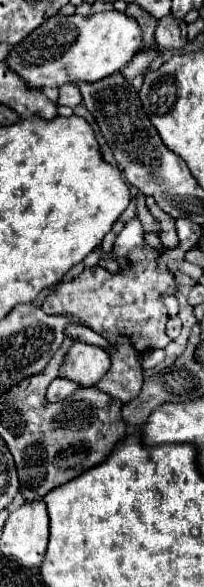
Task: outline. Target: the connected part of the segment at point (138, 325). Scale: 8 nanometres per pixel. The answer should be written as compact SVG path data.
M150 245L134 249L128 255L130 267L118 273L110 273L104 267L86 267L72 281L62 281L42 303L42 309L50 315L70 315L76 317L84 327L106 337L110 343L116 343L116 351L110 355L110 371L96 383L100 391L118 399L122 403L132 401L142 387L142 365L138 361L140 351L144 349L164 349L170 343L166 335L168 313L158 301L162 293L174 293L178 283L174 273L158 273L154 259L158 251Z

